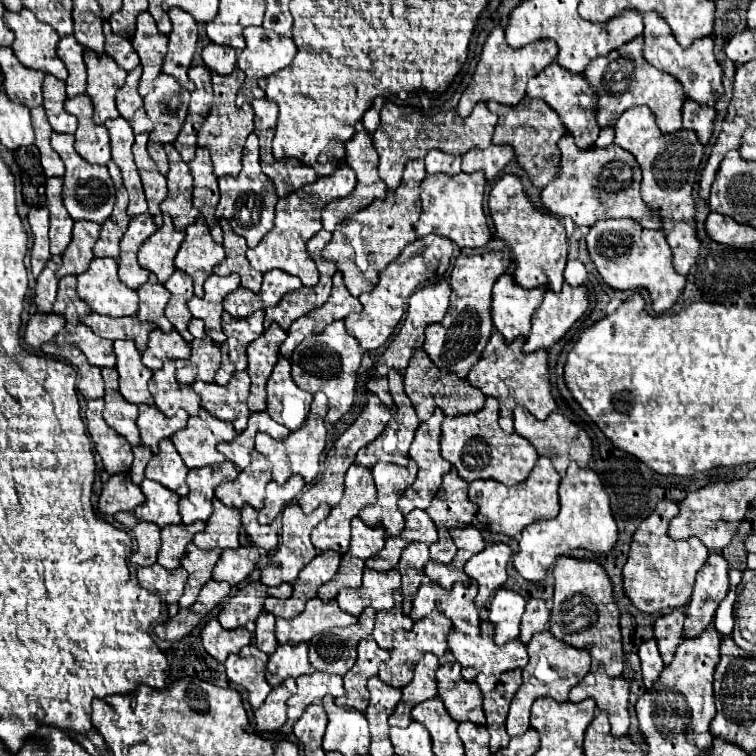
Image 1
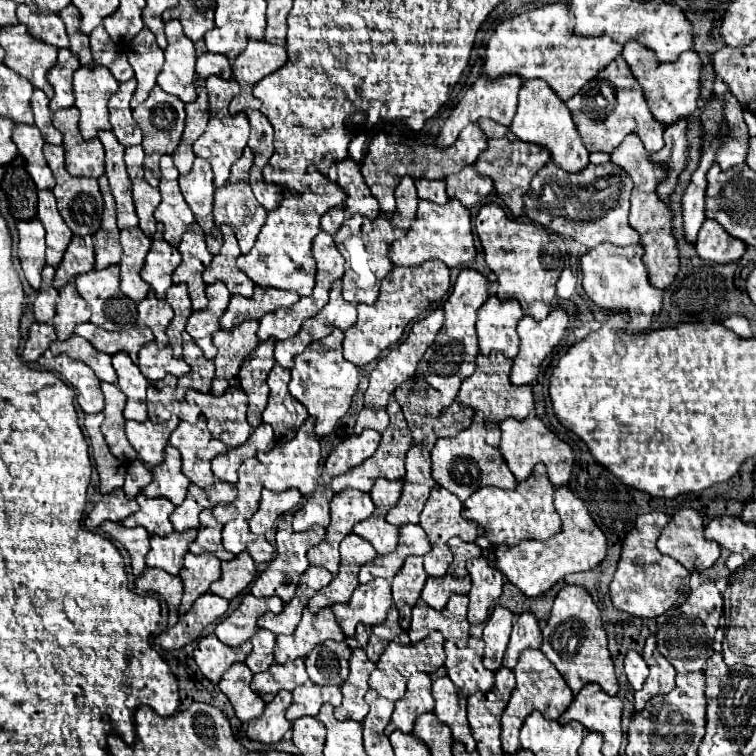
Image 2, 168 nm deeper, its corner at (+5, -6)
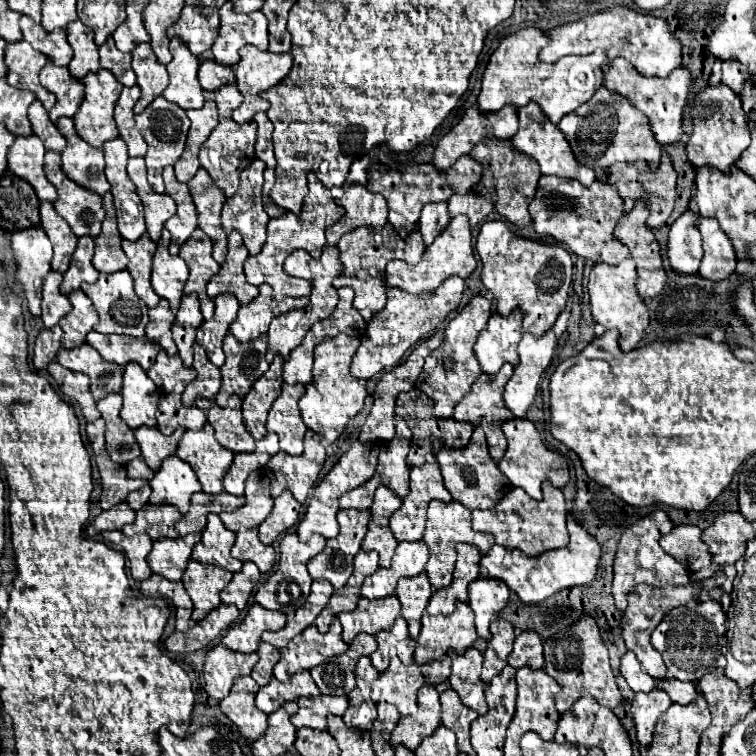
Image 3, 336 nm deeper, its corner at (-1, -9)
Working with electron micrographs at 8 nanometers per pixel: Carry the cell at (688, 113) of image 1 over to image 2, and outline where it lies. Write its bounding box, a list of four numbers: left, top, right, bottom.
[651,119,689,199]

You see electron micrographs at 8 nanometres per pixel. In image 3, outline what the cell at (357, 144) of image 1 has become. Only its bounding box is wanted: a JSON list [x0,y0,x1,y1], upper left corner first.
[327,184,387,246]

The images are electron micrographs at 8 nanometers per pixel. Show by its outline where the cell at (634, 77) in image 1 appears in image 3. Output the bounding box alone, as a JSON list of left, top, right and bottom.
[557,88,661,172]

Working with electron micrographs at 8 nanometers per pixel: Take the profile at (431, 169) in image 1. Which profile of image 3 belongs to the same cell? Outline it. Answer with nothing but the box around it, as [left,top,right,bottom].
[419,202,449,246]

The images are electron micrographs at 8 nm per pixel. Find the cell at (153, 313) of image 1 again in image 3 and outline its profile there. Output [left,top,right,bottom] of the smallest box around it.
[147,300,177,354]

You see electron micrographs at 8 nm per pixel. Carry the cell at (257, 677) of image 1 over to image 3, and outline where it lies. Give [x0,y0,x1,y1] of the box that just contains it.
[221,676,267,740]

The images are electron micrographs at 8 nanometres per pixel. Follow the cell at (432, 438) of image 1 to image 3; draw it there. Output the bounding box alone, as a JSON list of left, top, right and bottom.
[389,454,451,542]

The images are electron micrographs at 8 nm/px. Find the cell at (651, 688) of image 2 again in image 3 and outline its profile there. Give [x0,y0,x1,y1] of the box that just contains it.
[629,688,671,748]

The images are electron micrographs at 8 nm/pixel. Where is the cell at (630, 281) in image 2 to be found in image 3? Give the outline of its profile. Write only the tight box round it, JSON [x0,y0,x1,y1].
[587,258,649,352]

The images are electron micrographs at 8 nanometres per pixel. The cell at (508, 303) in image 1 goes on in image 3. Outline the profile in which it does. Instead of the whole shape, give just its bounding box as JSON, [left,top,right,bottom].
[475,310,521,374]

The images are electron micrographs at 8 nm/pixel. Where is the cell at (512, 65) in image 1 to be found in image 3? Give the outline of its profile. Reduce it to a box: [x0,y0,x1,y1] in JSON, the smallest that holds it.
[433,106,517,170]

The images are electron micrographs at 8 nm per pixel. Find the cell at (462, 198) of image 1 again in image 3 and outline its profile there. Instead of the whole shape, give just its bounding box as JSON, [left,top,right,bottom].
[385,216,477,294]

